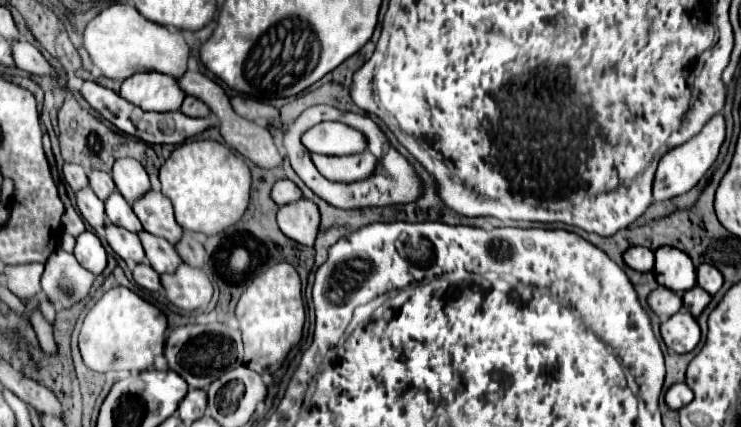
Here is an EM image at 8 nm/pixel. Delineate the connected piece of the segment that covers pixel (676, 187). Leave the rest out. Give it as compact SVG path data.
M721 114L713 116L705 128L693 136L689 142L669 150L661 160L659 160L659 168L655 174L655 182L653 182L653 198L655 202L663 202L663 200L671 200L675 196L681 196L685 192L689 192L691 188L695 188L699 184L699 180L705 176L705 172L715 164L721 144L725 140L725 120Z

